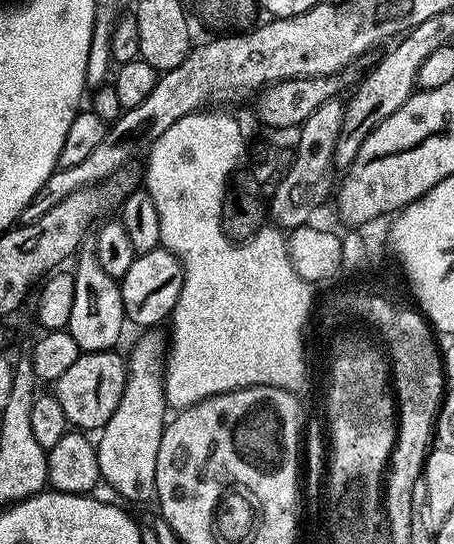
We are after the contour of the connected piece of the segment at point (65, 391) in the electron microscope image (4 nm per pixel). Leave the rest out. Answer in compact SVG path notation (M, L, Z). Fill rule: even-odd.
M115 349L81 353L80 358L74 360L74 364L70 364L67 372L62 372L55 382L54 393L58 404L62 404L69 427L80 432L96 432L107 424L110 416L114 416L114 408L118 408L118 400L122 400L128 379L125 355L116 353Z

